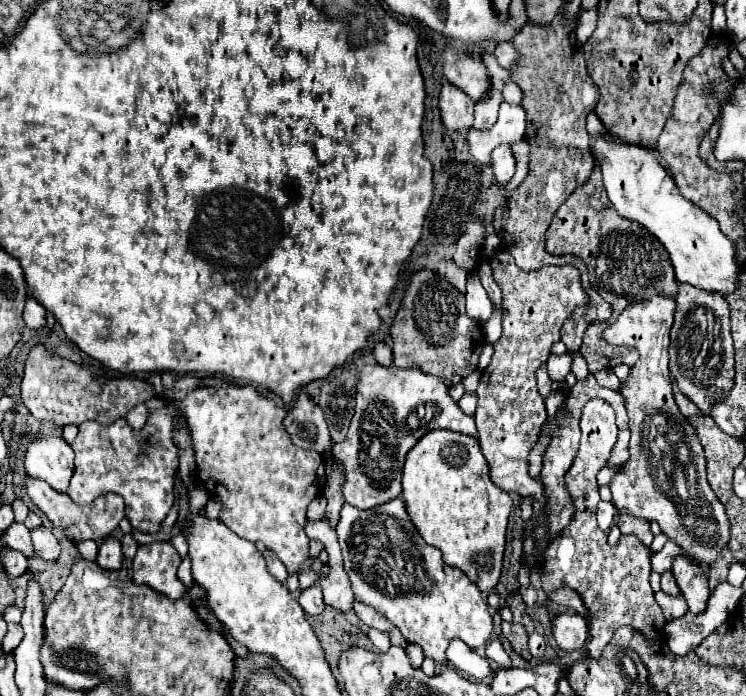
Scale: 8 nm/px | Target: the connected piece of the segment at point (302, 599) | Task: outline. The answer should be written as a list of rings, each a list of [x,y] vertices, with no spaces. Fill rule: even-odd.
[[[310,586],[310,588],[302,590],[300,596],[298,596],[298,602],[304,608],[304,612],[310,614],[310,616],[320,614],[326,606],[324,600],[322,600],[322,588],[320,586]]]

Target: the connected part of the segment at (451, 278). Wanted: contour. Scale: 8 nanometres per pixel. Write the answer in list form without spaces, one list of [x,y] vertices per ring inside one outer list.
[[[452,260],[446,262],[446,280],[462,294],[466,294],[466,272],[462,272]]]

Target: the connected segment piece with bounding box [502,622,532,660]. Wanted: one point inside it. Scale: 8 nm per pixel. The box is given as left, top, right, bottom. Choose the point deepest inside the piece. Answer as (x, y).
(516, 634)

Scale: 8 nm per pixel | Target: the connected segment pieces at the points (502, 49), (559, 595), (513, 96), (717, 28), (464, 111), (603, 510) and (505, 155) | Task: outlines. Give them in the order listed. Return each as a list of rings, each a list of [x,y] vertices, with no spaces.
[[[498,42],[494,48],[494,56],[502,68],[510,68],[514,66],[514,62],[518,62],[518,50],[514,50],[510,42]]]
[[[560,588],[556,594],[552,594],[552,596],[548,596],[548,598],[550,598],[550,602],[564,604],[564,606],[568,606],[568,608],[572,608],[572,610],[580,612],[582,616],[586,616],[586,612],[584,612],[586,604],[582,602],[582,598],[580,598],[580,594],[578,594],[576,590],[570,590],[570,588]]]
[[[508,82],[504,88],[502,88],[502,96],[508,104],[514,104],[514,106],[520,106],[522,102],[522,90],[518,90],[518,84],[516,82]]]
[[[716,4],[716,6],[714,6],[712,32],[722,32],[722,34],[726,34],[726,14],[724,14],[724,6],[722,6],[722,4]]]
[[[444,82],[440,92],[440,114],[448,130],[468,130],[474,122],[474,102],[454,84]]]
[[[598,502],[598,526],[606,532],[612,526],[612,518],[616,514],[616,508],[612,506],[612,502]]]
[[[502,144],[492,152],[492,168],[494,168],[496,180],[502,186],[510,182],[510,178],[514,176],[514,170],[516,170],[516,160],[514,160],[510,144]]]

